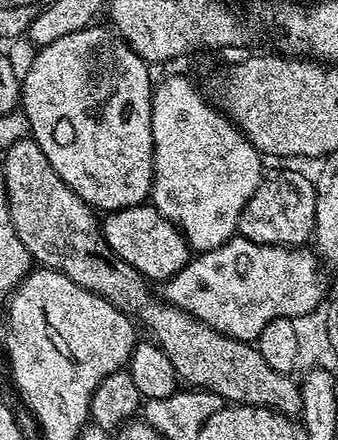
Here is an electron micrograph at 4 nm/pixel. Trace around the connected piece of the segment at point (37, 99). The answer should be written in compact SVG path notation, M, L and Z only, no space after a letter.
M93 23L88 26L88 28L83 29L82 31L74 31L74 35L65 35L63 39L54 39L54 43L49 45L39 46L35 50L36 58L28 65L28 70L23 70L22 73L22 84L20 87L20 100L22 102L22 110L25 116L29 119L29 127L31 129L31 138L32 140L38 143L38 147L42 147L42 155L46 155L46 159L50 159L50 167L54 167L54 171L58 171L58 175L64 180L72 190L75 191L82 198L86 204L91 205L93 210L101 211L111 211L113 209L129 209L135 205L145 204L149 200L150 194L152 192L152 156L154 155L154 135L152 134L152 90L154 88L154 80L148 74L148 69L150 69L149 62L143 61L137 53L133 51L132 48L128 45L127 41L123 37L117 35L111 28L103 29L100 26L100 23Z

